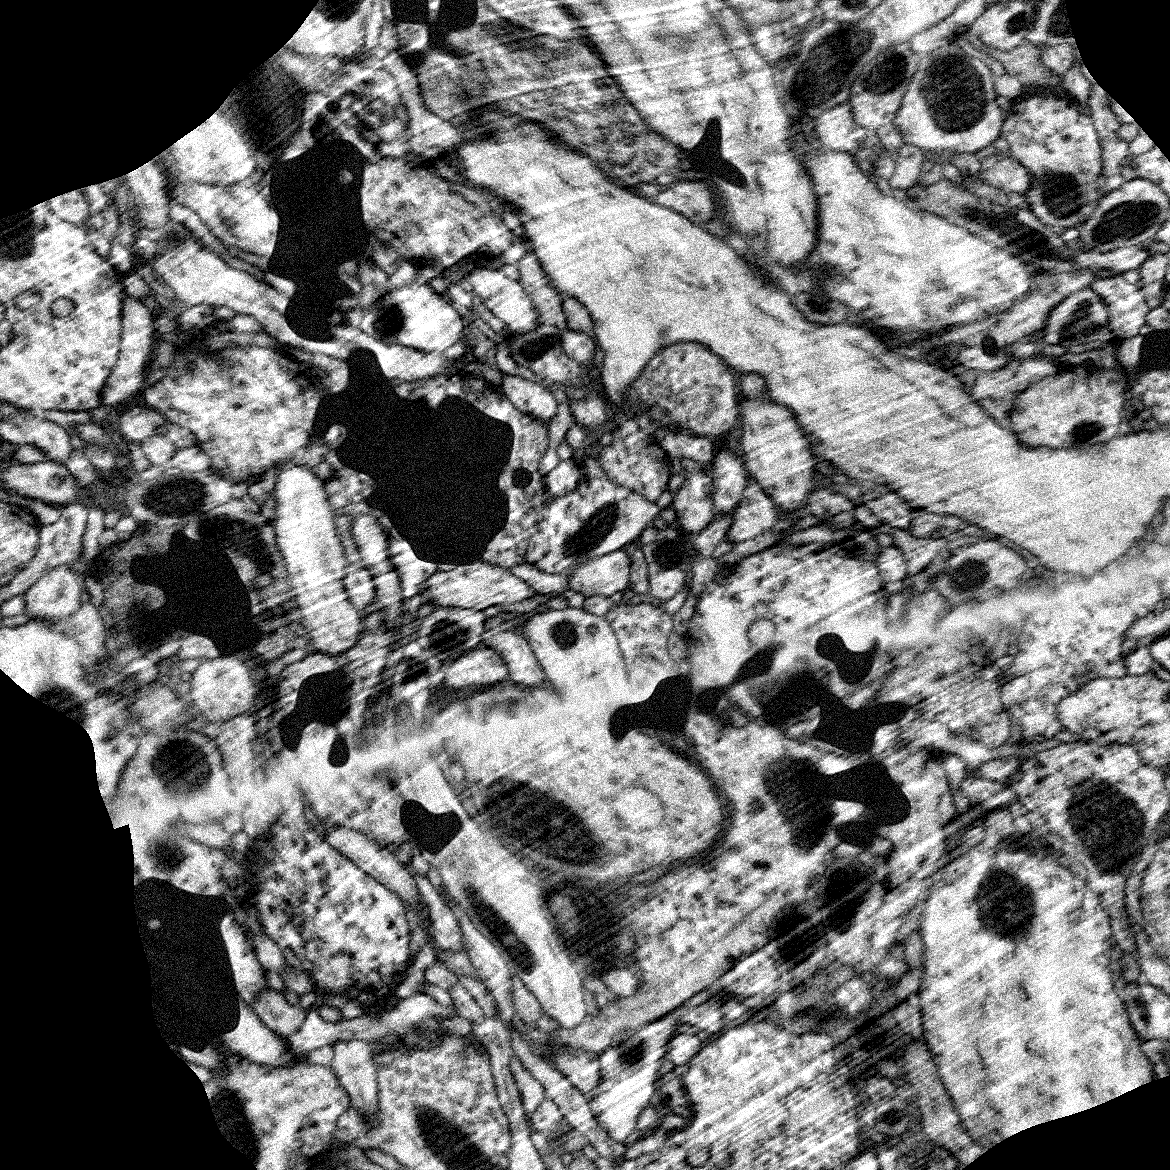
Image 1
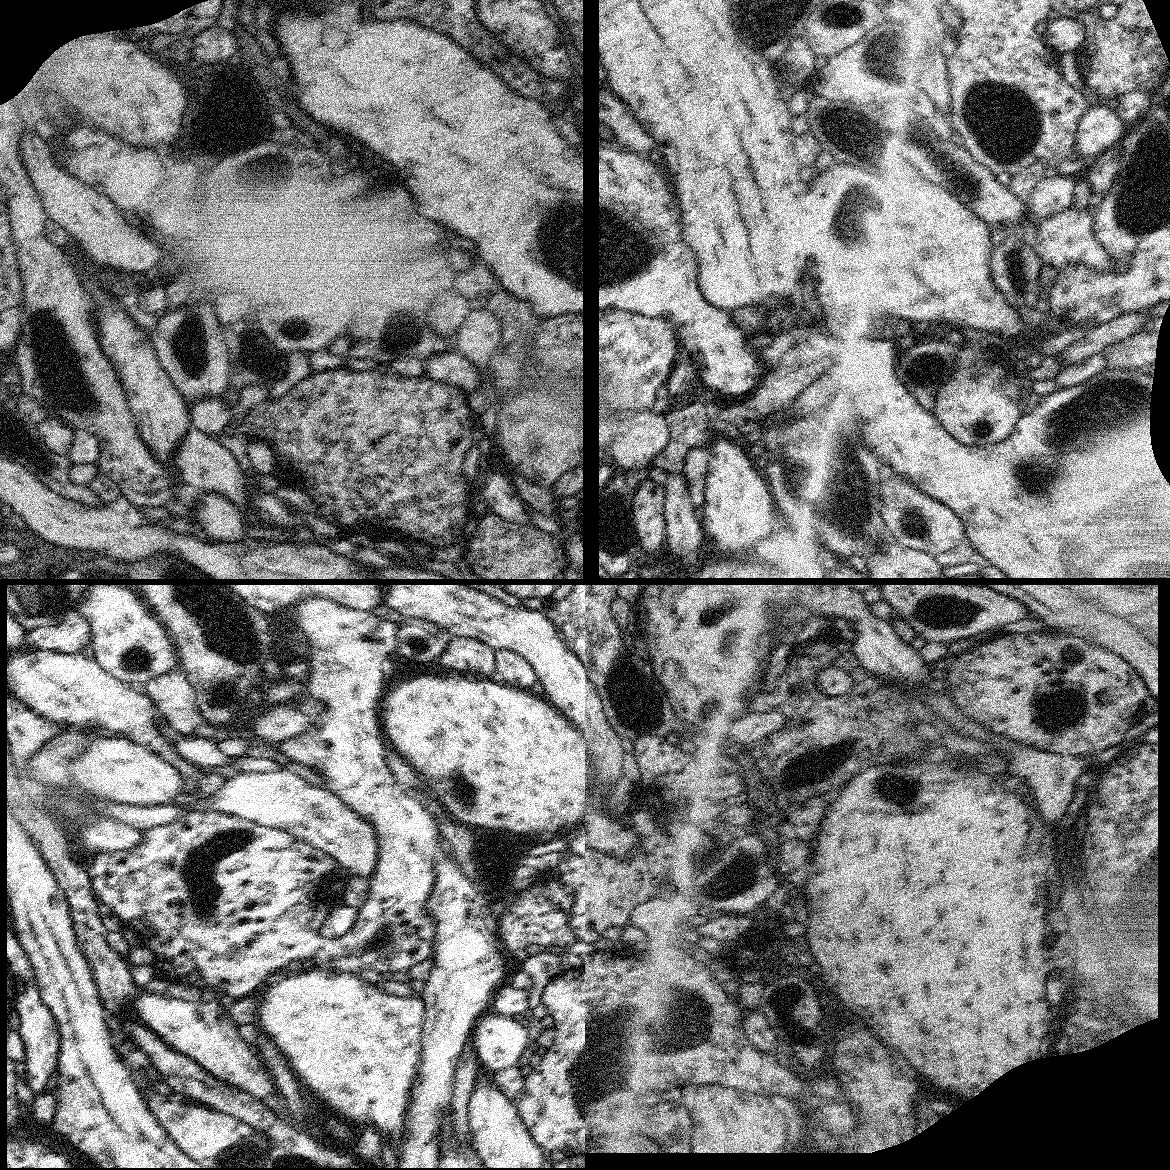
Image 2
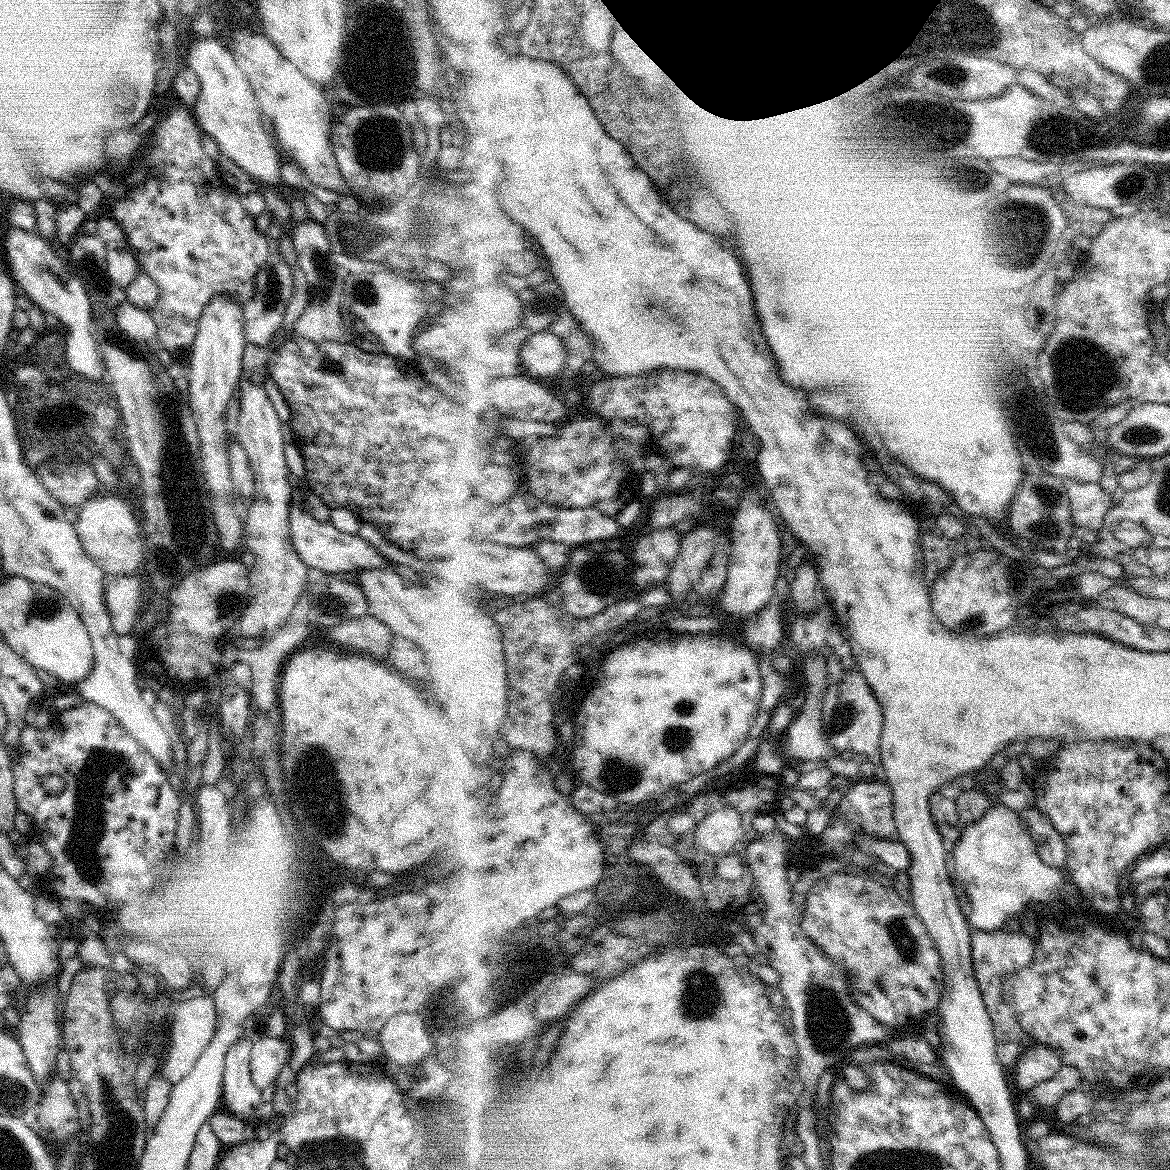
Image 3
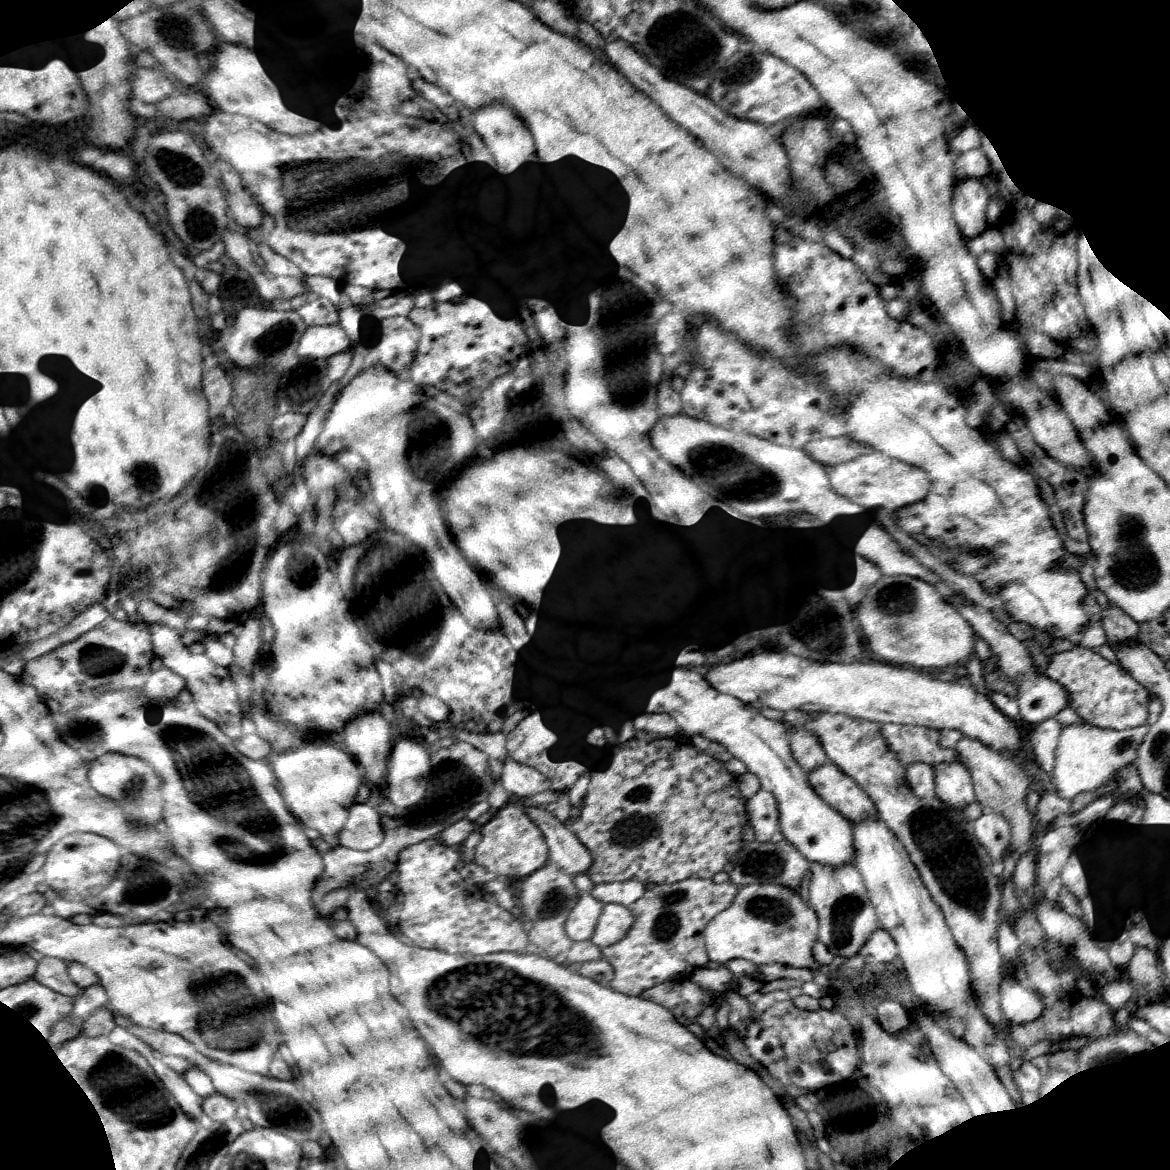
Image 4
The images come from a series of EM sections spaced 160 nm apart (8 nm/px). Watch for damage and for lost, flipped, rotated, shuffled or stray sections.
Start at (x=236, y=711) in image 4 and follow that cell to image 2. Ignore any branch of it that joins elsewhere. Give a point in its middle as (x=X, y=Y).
(x=825, y=593)

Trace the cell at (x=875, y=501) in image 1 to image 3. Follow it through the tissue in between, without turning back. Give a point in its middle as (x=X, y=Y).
(x=806, y=740)

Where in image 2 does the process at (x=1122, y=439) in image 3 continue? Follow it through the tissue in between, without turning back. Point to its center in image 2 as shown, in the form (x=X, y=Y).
(x=1100, y=129)

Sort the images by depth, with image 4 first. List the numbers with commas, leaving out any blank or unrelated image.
4, 2, 3, 1

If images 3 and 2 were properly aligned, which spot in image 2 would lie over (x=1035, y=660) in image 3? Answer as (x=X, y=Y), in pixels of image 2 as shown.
(x=1065, y=435)

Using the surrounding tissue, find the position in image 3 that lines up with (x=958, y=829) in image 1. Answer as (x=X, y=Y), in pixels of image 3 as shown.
(x=687, y=942)

